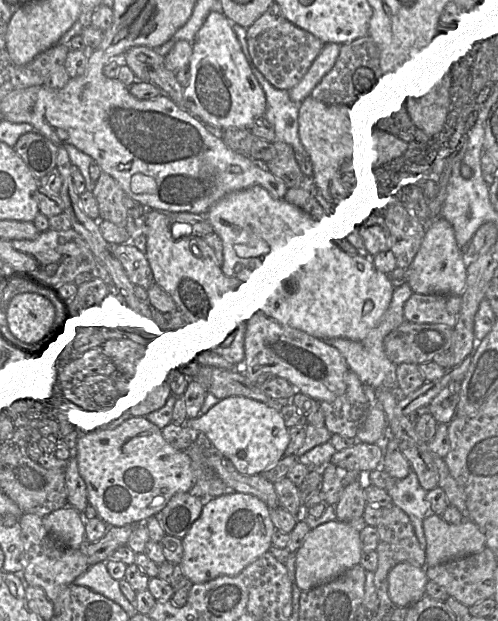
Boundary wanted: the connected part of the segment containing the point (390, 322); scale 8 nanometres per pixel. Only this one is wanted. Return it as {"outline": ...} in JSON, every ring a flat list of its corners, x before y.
{"outline":[[405,282,393,283,393,291,390,303,378,324,370,330,363,340,352,340,345,337,324,338,323,340,335,347,345,360,349,369,360,379,363,385,371,386,374,390,379,388,397,387,395,365,388,358,384,350,385,336,404,321,403,306,411,295,411,288]]}

